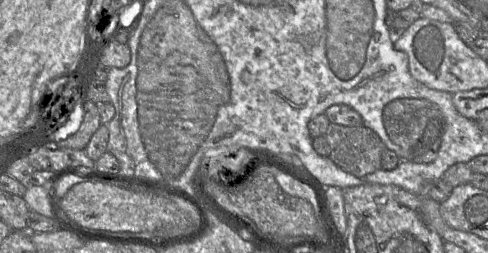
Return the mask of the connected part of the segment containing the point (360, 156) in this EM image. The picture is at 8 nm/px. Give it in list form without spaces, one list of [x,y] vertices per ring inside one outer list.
[[[330,122],[324,136],[330,145],[329,157],[344,171],[363,178],[381,169],[381,157],[386,147],[370,128]]]

